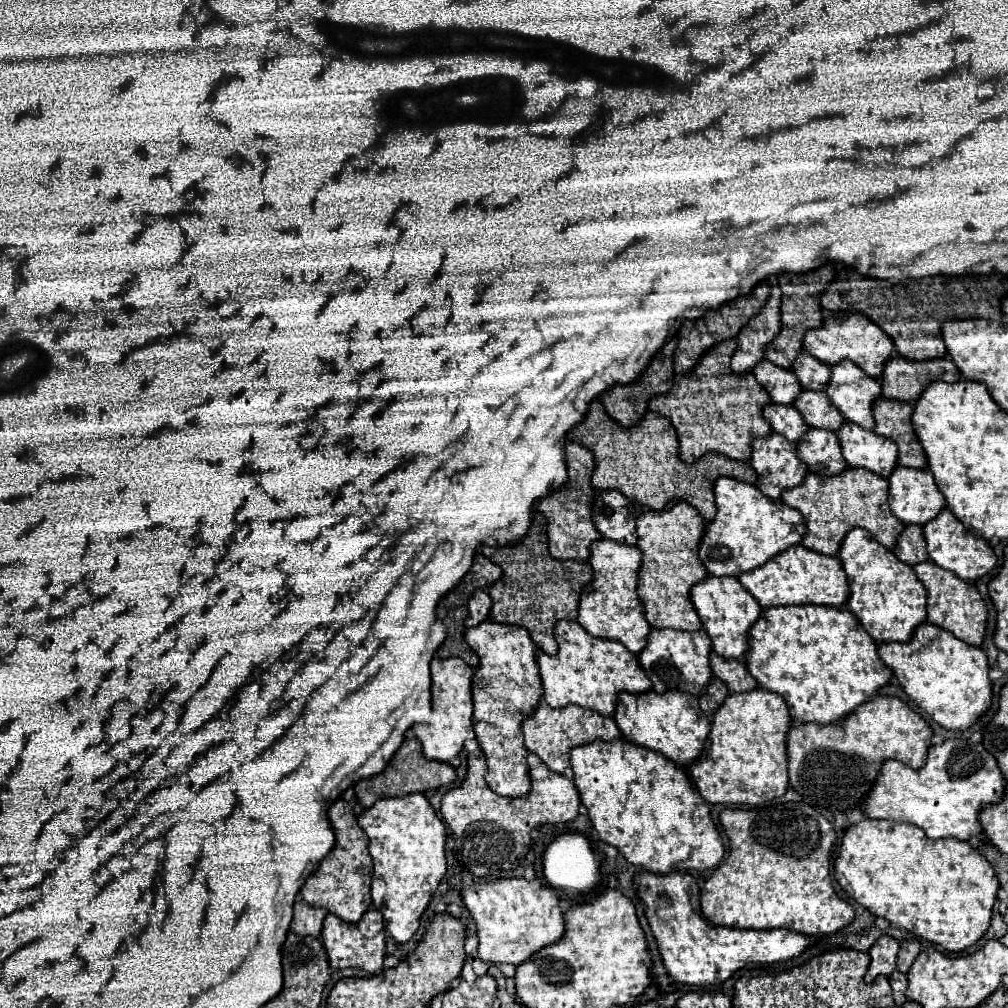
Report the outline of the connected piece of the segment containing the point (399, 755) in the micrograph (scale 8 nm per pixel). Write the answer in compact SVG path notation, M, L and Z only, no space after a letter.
M409 735L405 737L403 745L399 747L399 751L395 753L395 757L391 759L389 767L375 775L375 777L369 777L369 779L361 779L357 785L355 785L355 793L357 793L357 799L363 803L363 807L371 807L377 799L387 799L387 797L403 797L403 795L409 795L409 793L423 793L423 791L429 791L429 789L437 789L441 785L449 785L457 779L457 771L453 765L449 763L443 763L443 761L431 761L423 755L421 751L421 743L417 737Z

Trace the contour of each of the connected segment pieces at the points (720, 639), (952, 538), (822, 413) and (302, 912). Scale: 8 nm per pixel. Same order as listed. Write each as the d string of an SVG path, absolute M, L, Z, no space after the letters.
M709 575L705 581L697 583L691 589L691 601L695 611L703 621L703 629L709 633L713 641L713 651L721 657L731 659L745 659L749 651L749 629L759 619L761 605L757 599L739 583L737 577L713 577Z
M943 509L933 521L923 525L923 531L925 531L927 551L929 551L931 561L935 561L939 567L943 567L947 571L953 571L957 577L961 577L965 581L977 581L979 577L989 575L997 567L997 555L993 553L989 543L985 539L969 533L963 527L963 523L949 509Z
M801 391L797 401L793 403L797 411L805 417L805 421L815 429L837 431L845 419L835 411L835 405L827 399L825 391Z
M299 899L295 903L291 931L297 933L297 935L313 935L313 937L319 937L325 915L327 915L327 911L323 911L319 907L311 907L309 903L305 903L303 899Z

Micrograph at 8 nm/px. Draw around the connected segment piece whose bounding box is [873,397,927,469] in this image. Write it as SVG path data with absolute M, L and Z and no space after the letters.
M877 399L873 405L875 431L899 445L899 465L925 467L927 455L915 435L911 415L913 405L891 399Z

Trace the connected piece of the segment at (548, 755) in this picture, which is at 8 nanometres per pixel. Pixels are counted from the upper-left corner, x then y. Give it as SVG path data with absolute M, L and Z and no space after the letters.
M541 703L535 713L523 723L523 733L525 733L525 747L539 755L543 763L557 773L565 773L571 763L569 763L569 753L573 747L603 739L603 741L613 741L621 737L621 731L615 723L613 717L603 717L591 709L579 707L579 705L567 705L563 709L553 709L547 703Z

